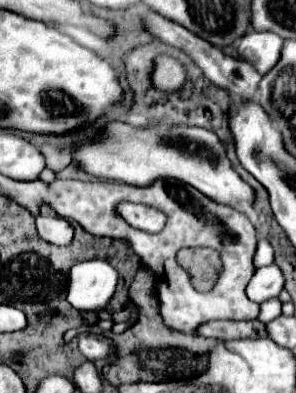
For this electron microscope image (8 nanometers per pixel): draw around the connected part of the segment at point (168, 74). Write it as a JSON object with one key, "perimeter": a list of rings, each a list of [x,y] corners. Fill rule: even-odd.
{"perimeter":[[[159,55],[155,59],[155,73],[153,73],[153,85],[165,93],[173,93],[185,83],[185,69],[177,59],[171,55]]]}

